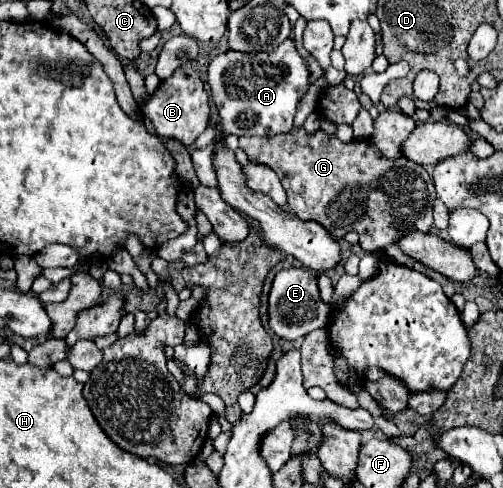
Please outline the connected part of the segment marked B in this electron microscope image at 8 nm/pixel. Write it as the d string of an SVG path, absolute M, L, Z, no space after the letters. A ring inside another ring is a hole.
M186 66L176 70L168 80L160 82L158 90L144 104L144 112L150 116L158 136L172 138L180 142L182 146L190 148L196 142L196 138L206 130L208 120L210 120L208 94L204 90L204 82L200 80L200 74L194 68L186 68ZM178 78L182 80L178 82Z

